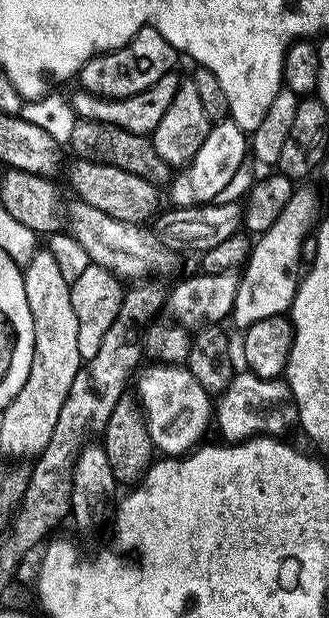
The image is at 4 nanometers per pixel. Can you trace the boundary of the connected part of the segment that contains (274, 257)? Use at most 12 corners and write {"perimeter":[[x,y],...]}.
{"perimeter":[[295,189],[251,245],[230,317],[238,330],[291,309],[313,196]]}

